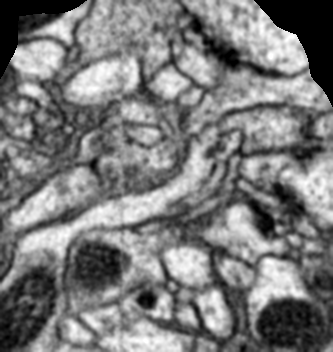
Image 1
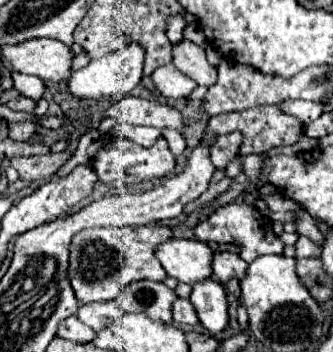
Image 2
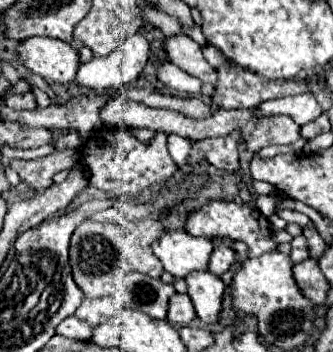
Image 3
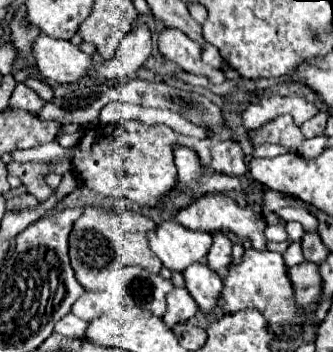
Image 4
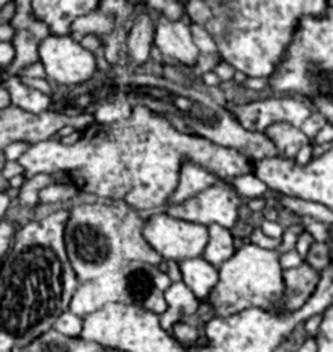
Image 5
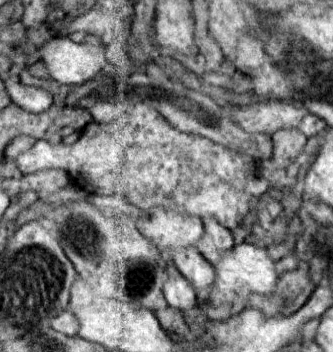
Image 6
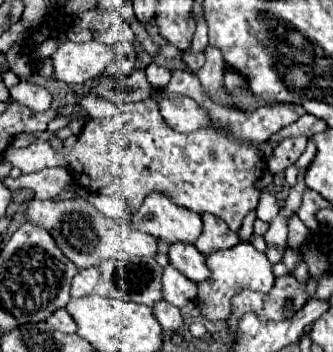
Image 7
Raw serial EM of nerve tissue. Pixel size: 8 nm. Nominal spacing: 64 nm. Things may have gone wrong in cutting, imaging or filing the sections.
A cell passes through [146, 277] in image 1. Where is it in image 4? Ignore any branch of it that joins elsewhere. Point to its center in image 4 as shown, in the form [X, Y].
[100, 242]

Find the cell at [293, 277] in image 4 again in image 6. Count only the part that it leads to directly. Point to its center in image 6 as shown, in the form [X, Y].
[295, 288]

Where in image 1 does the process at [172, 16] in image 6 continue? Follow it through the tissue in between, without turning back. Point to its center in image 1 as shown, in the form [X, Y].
[207, 72]

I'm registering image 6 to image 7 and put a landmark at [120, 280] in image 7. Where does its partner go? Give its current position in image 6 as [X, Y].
[120, 280]

